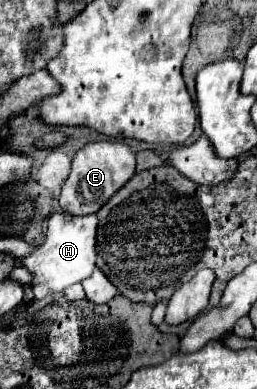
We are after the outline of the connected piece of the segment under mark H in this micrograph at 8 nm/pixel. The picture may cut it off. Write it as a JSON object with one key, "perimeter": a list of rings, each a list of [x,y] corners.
{"perimeter":[[[63,212],[53,214],[49,218],[45,242],[37,246],[33,254],[19,260],[19,264],[25,266],[35,276],[35,282],[45,282],[53,292],[61,292],[67,286],[89,278],[97,268],[97,224],[99,220],[95,214],[89,216],[71,216]]]}

